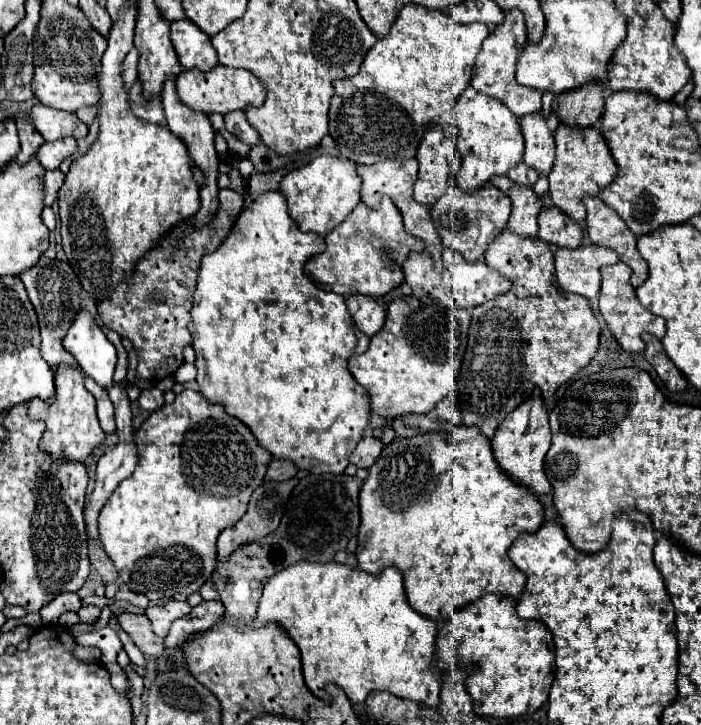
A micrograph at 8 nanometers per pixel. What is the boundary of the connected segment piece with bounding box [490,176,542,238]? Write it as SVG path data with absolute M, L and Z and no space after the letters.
M508 176L492 178L494 186L498 186L508 198L512 200L512 214L508 220L508 230L520 234L520 236L536 236L538 234L538 214L542 210L542 200L536 196L536 192L528 186L518 186L516 182L510 182Z

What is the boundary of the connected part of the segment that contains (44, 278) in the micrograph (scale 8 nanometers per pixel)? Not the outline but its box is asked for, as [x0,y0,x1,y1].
[20,256,82,366]

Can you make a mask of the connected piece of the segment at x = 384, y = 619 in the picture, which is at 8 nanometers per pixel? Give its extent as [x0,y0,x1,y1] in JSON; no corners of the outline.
[254,560,442,706]

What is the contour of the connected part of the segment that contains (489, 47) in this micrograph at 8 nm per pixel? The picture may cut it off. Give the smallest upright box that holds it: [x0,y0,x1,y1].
[470,10,542,118]

